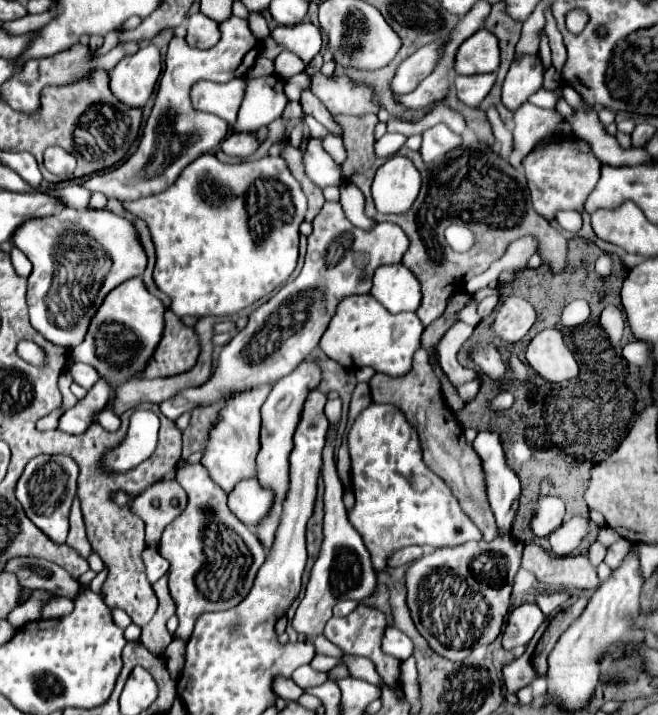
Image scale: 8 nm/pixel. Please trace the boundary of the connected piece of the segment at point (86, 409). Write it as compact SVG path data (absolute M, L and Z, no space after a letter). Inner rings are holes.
M101 379L81 401L77 401L75 407L63 413L63 417L59 419L59 429L77 435L83 433L93 423L95 415L107 405L107 401L109 401L109 383Z

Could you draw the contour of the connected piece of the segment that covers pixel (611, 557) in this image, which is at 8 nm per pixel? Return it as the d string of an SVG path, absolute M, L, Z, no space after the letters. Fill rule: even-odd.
M619 539L617 543L613 543L611 547L609 547L609 551L607 551L607 557L605 557L605 563L611 567L611 569L615 569L615 567L619 567L621 565L621 561L623 561L623 557L627 557L627 553L631 551L631 543L625 539Z

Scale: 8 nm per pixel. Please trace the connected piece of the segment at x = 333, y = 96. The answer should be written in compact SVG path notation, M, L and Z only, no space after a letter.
M317 73L311 79L311 91L323 99L331 115L363 115L377 113L379 105L373 99L371 87L355 83L349 77L323 77Z

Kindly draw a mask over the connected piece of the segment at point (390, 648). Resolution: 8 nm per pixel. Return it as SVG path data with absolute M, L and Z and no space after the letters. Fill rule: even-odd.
M387 627L383 637L383 651L399 661L405 661L413 653L413 643L397 627Z

